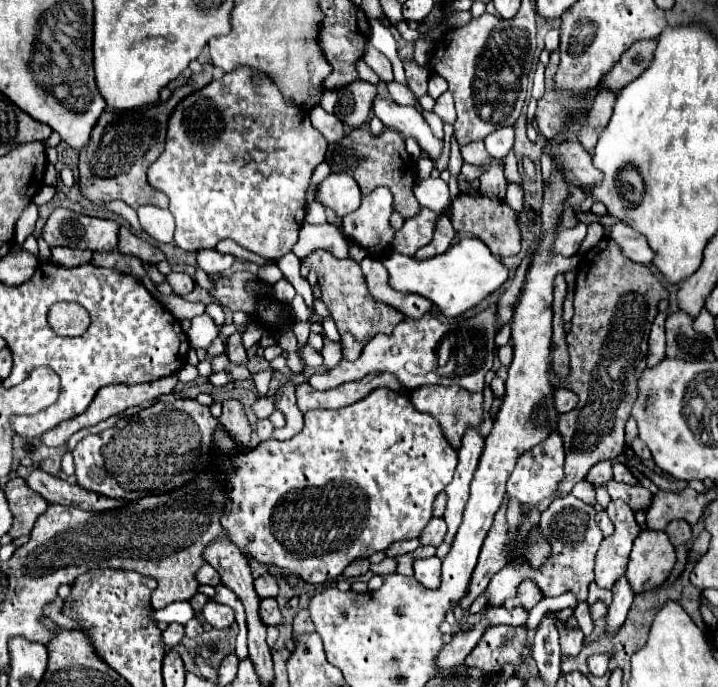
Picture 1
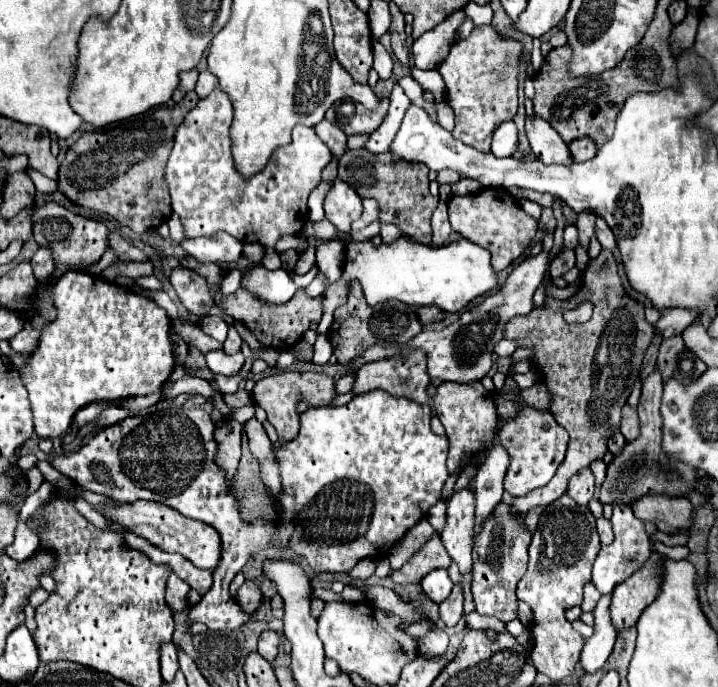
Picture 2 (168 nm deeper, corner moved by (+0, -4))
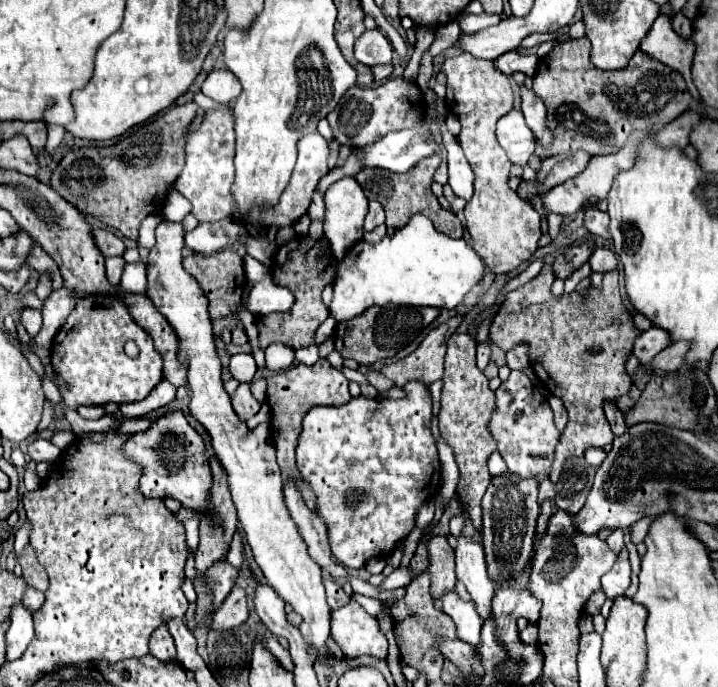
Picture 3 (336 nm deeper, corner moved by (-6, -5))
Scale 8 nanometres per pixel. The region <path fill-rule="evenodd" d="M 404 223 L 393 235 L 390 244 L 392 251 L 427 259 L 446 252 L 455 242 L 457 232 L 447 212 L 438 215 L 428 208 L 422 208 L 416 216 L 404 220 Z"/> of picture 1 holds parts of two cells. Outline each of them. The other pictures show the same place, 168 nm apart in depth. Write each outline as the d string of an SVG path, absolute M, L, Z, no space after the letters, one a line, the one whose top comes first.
M422 208L416 216L404 220L405 224L393 235L390 249L406 256L414 256L419 248L431 242L436 220L438 213Z
M442 212L436 220L436 228L429 244L419 248L414 255L417 259L427 259L436 254L446 252L456 239L456 230L454 230L447 212Z

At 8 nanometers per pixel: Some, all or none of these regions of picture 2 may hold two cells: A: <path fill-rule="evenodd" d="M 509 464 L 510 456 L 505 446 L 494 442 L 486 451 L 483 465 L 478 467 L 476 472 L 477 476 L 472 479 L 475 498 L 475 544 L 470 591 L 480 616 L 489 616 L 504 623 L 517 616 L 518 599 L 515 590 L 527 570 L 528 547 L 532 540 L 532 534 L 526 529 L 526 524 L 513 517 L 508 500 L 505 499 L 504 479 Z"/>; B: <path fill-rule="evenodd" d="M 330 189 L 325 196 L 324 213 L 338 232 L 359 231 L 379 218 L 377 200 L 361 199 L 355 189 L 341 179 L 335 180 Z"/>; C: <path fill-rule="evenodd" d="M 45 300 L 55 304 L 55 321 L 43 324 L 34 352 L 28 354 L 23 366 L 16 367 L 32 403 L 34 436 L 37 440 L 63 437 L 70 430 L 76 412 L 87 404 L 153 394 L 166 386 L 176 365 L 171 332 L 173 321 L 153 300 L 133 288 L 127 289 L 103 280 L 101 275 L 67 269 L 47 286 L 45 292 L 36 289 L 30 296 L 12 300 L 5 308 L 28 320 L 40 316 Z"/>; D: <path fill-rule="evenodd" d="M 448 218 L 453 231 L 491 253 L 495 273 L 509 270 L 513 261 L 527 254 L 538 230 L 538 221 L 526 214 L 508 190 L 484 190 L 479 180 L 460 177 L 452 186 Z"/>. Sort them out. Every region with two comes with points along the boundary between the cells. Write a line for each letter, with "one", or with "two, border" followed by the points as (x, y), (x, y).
A: two, border (505, 499), (494, 508), (476, 537)
B: two, border (362, 199), (362, 210), (360, 215), (351, 224), (352, 228)
C: one
D: two, border (483, 190), (476, 190), (468, 195), (453, 195)

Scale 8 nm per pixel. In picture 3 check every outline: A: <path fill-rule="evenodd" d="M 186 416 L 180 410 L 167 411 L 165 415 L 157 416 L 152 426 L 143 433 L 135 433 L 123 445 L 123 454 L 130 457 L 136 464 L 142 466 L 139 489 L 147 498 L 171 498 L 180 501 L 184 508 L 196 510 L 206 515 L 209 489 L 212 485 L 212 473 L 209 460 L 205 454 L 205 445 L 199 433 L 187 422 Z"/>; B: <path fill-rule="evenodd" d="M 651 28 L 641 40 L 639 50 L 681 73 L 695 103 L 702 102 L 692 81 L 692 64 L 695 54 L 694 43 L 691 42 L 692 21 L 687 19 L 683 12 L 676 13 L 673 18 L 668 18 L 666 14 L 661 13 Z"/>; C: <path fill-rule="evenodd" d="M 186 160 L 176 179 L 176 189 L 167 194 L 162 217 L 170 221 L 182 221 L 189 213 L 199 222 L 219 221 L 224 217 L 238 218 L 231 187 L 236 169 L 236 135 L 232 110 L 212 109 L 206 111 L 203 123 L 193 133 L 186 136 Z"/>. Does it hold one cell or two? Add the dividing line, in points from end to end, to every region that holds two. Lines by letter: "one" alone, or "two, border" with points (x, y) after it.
A: one
B: two, border (671, 18), (670, 27), (685, 39), (690, 38)
C: two, border (175, 189), (190, 203), (192, 207), (191, 212)

